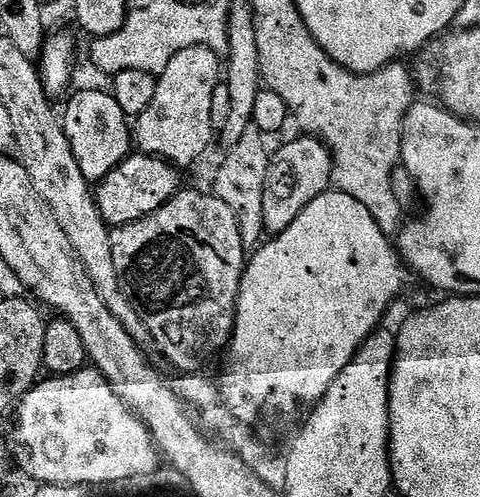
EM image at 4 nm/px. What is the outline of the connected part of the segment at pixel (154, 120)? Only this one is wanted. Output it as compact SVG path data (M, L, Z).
M209 45L182 46L176 58L167 63L155 82L155 99L137 116L133 135L147 143L151 139L150 154L184 169L207 149L215 130L211 123L213 90L221 81L223 65Z

